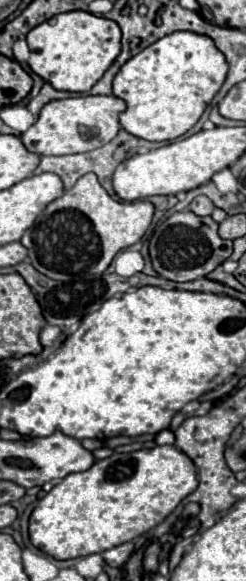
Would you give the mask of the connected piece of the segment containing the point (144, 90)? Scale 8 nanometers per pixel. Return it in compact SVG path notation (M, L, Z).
M172 32L132 56L114 78L114 96L126 102L120 124L126 132L168 142L186 134L226 80L228 62L214 40L196 32Z

